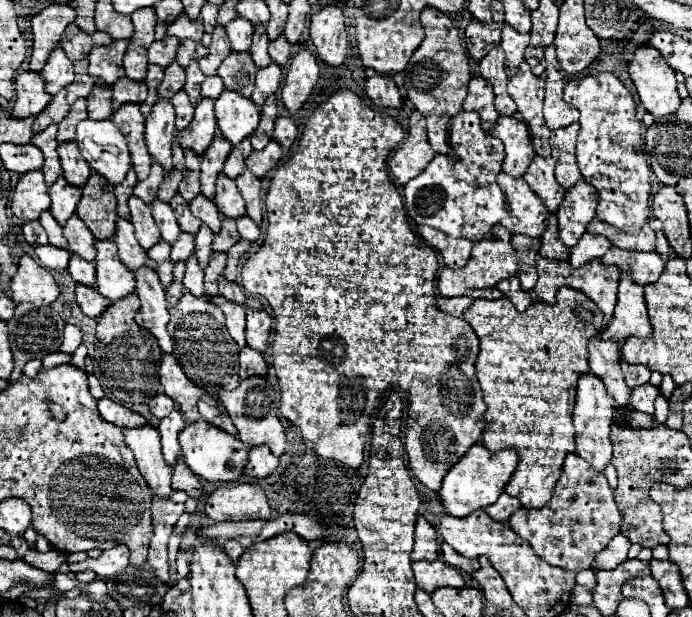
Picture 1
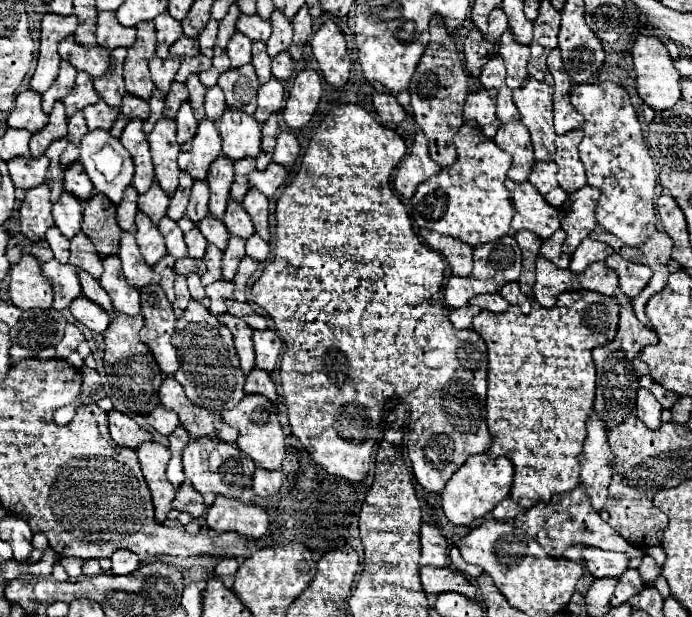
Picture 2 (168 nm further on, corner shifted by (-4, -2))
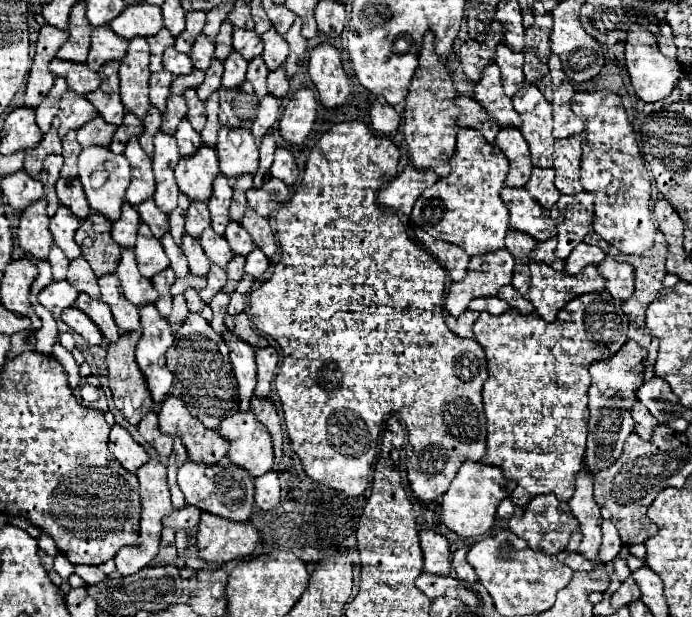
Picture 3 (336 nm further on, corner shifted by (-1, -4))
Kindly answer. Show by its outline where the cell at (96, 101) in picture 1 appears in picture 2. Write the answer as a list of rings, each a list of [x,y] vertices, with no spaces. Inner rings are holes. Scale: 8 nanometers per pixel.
[[[99,101],[97,105],[85,107],[83,115],[87,119],[87,127],[89,129],[105,129],[105,131],[109,131],[113,121],[119,115],[119,109],[113,109],[111,105],[105,105],[103,101]]]

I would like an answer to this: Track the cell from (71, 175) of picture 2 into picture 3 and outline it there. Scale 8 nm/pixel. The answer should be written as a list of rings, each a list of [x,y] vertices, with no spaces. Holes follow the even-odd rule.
[[[58,179],[56,193],[60,203],[68,207],[78,219],[84,221],[90,217],[90,205],[86,203],[86,195],[82,191],[80,179]]]

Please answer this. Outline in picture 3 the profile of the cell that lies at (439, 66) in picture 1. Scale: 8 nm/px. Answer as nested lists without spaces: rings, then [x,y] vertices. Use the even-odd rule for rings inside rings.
[[[428,31],[424,35],[422,51],[418,57],[418,67],[412,77],[410,91],[406,97],[406,107],[402,113],[402,119],[404,119],[402,133],[406,139],[408,157],[416,169],[420,169],[420,171],[434,169],[440,177],[448,175],[448,171],[444,171],[444,167],[448,165],[448,159],[454,155],[456,133],[460,129],[456,125],[458,107],[454,105],[454,99],[456,99],[456,91],[454,91],[450,73],[446,71],[446,65],[436,57],[434,35]]]

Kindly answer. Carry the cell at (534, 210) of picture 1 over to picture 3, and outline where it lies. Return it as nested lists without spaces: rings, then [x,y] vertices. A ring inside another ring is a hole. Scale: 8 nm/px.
[[[502,187],[502,201],[510,211],[510,227],[528,233],[536,241],[546,241],[556,237],[556,223],[550,219],[548,211],[542,209],[526,189]]]

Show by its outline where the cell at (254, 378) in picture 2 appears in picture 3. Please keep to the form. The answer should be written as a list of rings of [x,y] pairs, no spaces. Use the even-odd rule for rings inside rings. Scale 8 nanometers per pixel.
[[[254,397],[252,403],[250,403],[250,411],[254,411],[256,419],[270,431],[272,443],[274,443],[274,457],[276,457],[274,471],[280,471],[280,459],[282,459],[282,425],[280,425],[280,417],[276,413],[276,407],[268,399]]]

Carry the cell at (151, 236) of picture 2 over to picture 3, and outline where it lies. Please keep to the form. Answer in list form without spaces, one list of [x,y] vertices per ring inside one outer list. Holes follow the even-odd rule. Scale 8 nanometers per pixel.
[[[142,223],[138,229],[138,241],[134,247],[138,269],[146,279],[152,279],[156,273],[168,269],[168,259],[162,249],[162,243],[152,235],[152,231]]]

